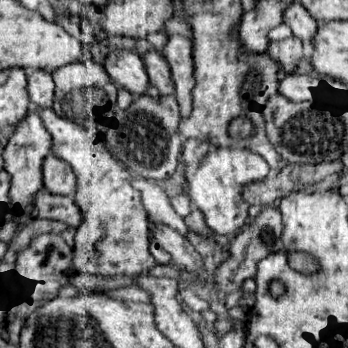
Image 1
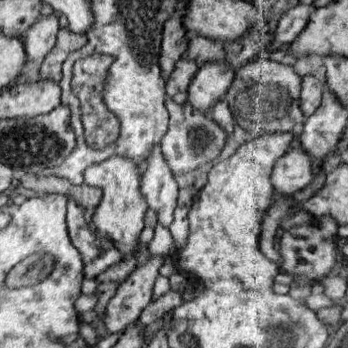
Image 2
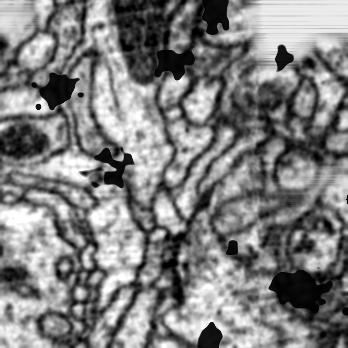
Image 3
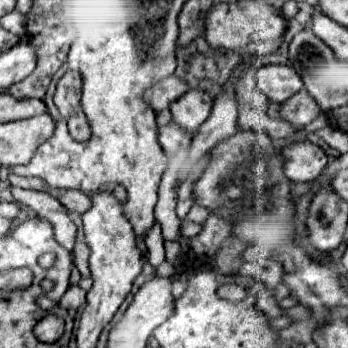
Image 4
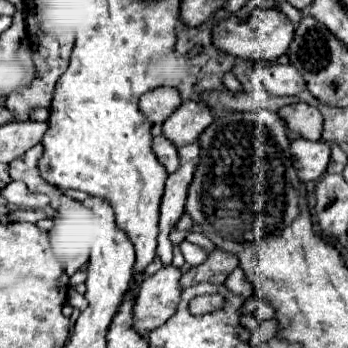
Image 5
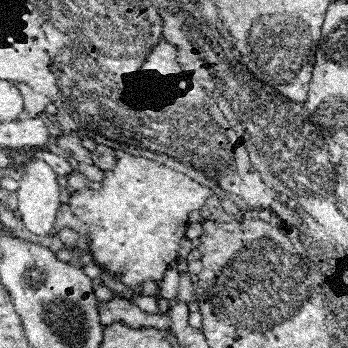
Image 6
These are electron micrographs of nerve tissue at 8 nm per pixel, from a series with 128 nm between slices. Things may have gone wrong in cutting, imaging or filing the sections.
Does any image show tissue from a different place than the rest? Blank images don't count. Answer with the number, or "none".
6

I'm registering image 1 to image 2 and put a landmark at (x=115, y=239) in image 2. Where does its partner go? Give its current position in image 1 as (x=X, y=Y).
(x=234, y=237)

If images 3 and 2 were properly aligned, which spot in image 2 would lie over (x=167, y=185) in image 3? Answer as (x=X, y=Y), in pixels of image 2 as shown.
(x=161, y=179)

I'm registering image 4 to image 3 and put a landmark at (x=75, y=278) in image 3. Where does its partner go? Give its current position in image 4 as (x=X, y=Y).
(x=74, y=283)

